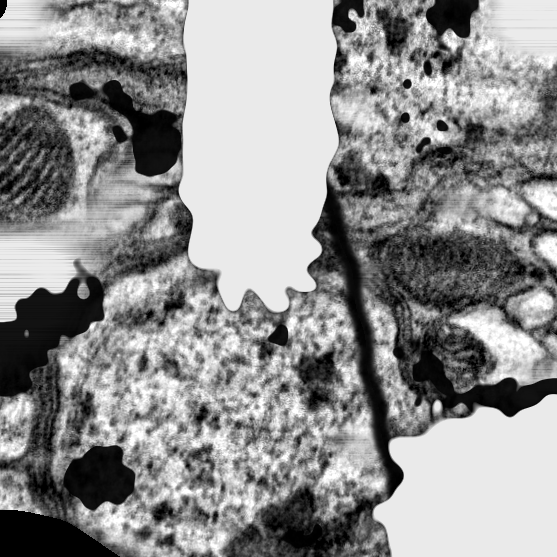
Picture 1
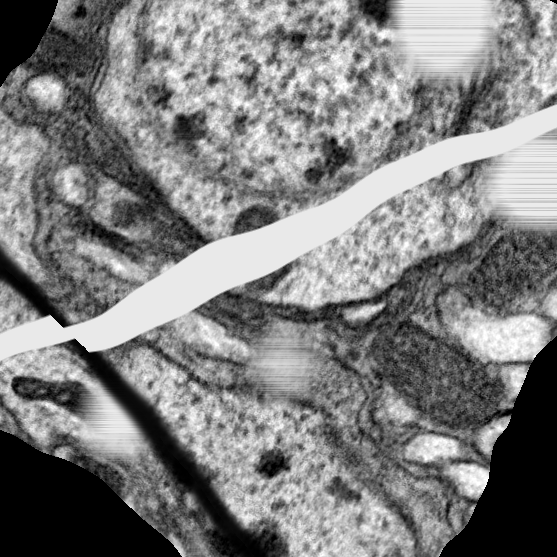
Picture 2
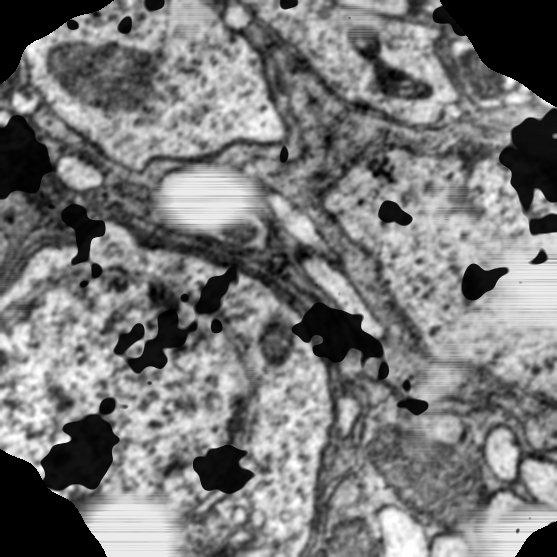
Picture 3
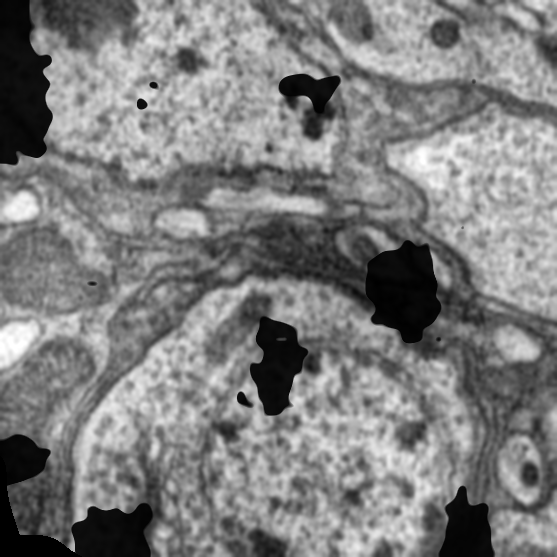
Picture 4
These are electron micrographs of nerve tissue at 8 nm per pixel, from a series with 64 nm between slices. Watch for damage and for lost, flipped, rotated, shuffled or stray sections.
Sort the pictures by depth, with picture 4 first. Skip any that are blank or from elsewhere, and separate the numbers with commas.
4, 3, 2, 1

